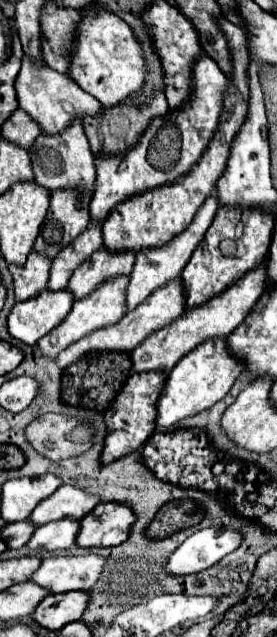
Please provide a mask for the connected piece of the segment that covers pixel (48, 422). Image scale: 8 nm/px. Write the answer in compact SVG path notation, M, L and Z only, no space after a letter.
M45 413L25 427L25 437L37 453L51 461L61 461L77 457L83 451L87 451L85 443L73 443L67 439L67 433L75 425L77 425L75 419L57 413Z

